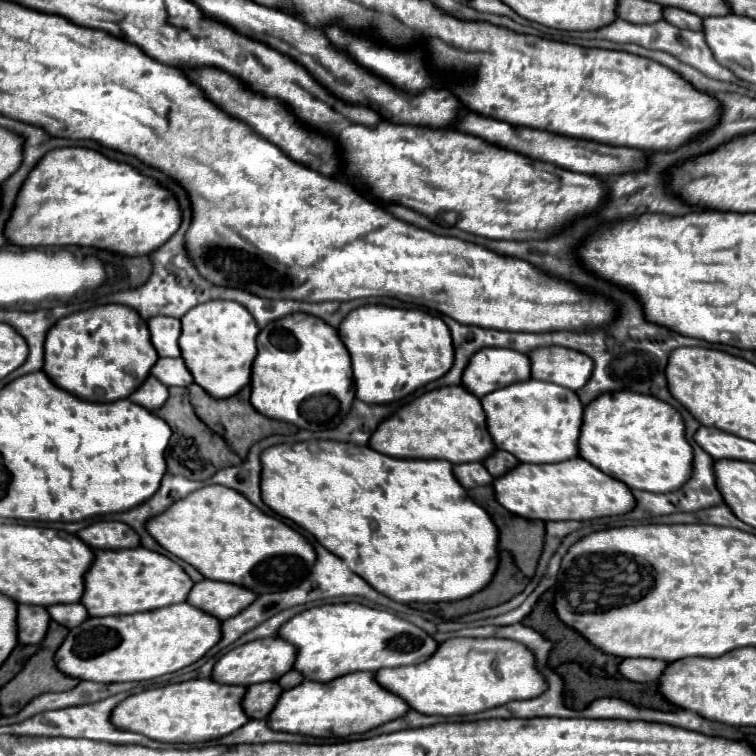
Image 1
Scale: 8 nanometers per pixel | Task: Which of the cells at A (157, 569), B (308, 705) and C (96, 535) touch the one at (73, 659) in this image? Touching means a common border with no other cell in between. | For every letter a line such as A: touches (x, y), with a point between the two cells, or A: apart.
A: touches (138, 612)
B: apart
C: apart

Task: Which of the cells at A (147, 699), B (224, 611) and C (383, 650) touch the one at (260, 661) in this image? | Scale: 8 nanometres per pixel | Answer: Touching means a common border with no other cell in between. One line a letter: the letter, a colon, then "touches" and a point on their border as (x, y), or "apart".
A: touches (227, 683)
B: apart
C: touches (293, 645)

